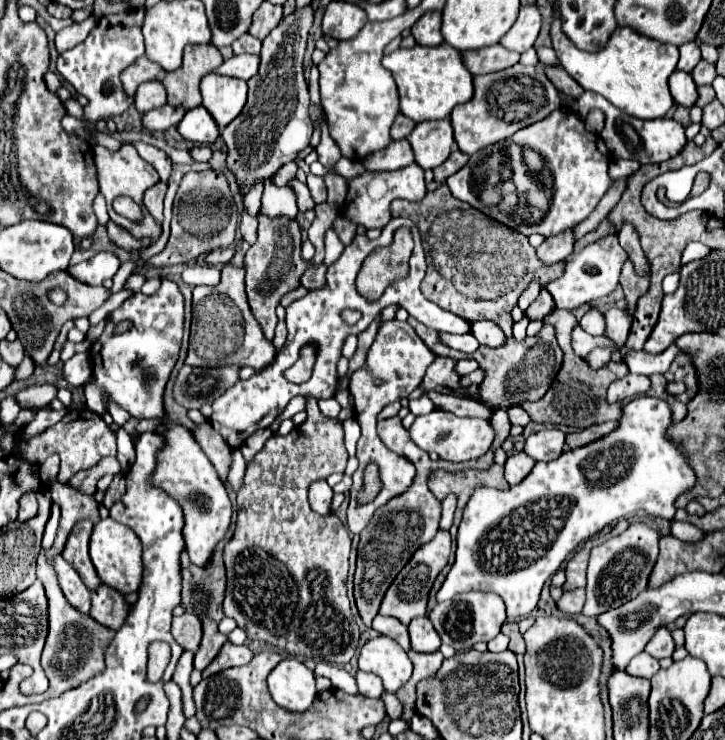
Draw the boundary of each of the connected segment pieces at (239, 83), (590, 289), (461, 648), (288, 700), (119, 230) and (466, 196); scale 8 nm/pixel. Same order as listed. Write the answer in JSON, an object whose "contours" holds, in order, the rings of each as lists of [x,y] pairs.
{"contours":[[[[206,74],[200,82],[200,92],[202,92],[202,106],[212,114],[212,118],[216,120],[216,124],[220,128],[228,126],[240,112],[242,112],[242,106],[246,104],[246,94],[248,94],[248,84],[240,78],[226,78],[222,74]]],[[[606,236],[590,246],[586,246],[580,254],[570,254],[568,256],[568,264],[566,270],[560,278],[552,280],[546,288],[552,294],[556,308],[562,310],[574,310],[582,304],[594,302],[596,298],[608,296],[616,286],[618,286],[618,278],[620,278],[620,270],[622,264],[628,260],[626,250],[620,246],[618,236]]],[[[462,592],[454,596],[450,602],[436,604],[428,614],[432,626],[444,644],[452,646],[456,652],[468,652],[476,642],[490,642],[502,628],[506,620],[504,602],[498,594],[490,592]]],[[[284,658],[268,676],[274,702],[290,712],[306,712],[316,698],[314,672],[296,658]]],[[[112,220],[106,224],[106,228],[108,228],[108,236],[110,236],[110,240],[112,240],[114,244],[122,246],[124,250],[138,250],[138,248],[150,244],[150,238],[140,238],[140,240],[138,240],[138,238],[134,238],[126,228],[114,224]]],[[[466,165],[462,170],[458,170],[456,174],[452,174],[452,176],[448,178],[446,184],[450,186],[452,194],[454,194],[458,200],[468,202],[468,204],[474,206],[474,208],[478,208],[478,206],[486,206],[486,204],[478,202],[478,198],[474,198],[474,192],[470,190],[470,186],[472,186],[472,182],[470,182],[470,174],[472,174],[472,166]]]]}

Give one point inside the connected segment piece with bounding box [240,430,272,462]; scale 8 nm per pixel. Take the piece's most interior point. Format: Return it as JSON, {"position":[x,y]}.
{"position":[253,445]}

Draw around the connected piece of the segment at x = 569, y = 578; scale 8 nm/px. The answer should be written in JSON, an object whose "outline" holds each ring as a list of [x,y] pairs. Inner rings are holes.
{"outline":[[[588,540],[582,550],[578,550],[572,560],[566,564],[566,582],[562,590],[576,590],[586,586],[586,564],[588,564],[588,554],[596,546],[596,540]]]}

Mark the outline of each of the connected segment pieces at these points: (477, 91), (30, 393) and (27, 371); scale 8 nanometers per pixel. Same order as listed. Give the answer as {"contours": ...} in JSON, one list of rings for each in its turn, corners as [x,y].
{"contours":[[[[516,64],[512,68],[474,76],[474,96],[466,104],[454,106],[450,120],[454,128],[454,138],[464,154],[474,154],[490,144],[502,142],[520,128],[526,128],[560,106],[558,92],[554,84],[546,78],[544,70],[538,66]]],[[[36,384],[36,386],[30,386],[22,392],[16,394],[18,402],[22,404],[22,408],[28,408],[28,406],[34,406],[34,408],[42,408],[46,404],[50,404],[58,394],[58,388],[54,384]]],[[[26,356],[26,358],[22,360],[22,364],[20,364],[20,366],[16,366],[14,376],[16,376],[16,380],[20,382],[20,380],[30,378],[30,374],[32,374],[32,372],[34,372],[34,362],[30,360],[30,356]]]]}

